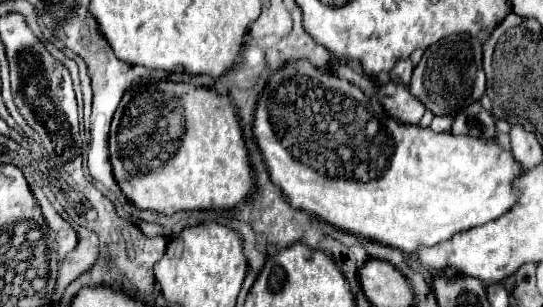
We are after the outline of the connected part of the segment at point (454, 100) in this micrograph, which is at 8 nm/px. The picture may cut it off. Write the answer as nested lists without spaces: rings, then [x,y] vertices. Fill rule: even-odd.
[[[466,34],[448,36],[426,48],[422,60],[414,68],[410,92],[430,110],[432,114],[454,116],[468,104],[480,100],[486,90],[486,78],[482,70],[482,46],[484,42]]]

